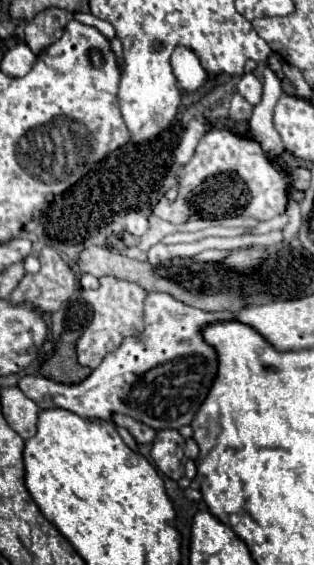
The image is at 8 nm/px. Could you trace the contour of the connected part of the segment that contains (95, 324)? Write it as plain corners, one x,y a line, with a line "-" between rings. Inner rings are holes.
102,277
100,289
80,291
80,297
92,305
94,317
92,323
84,329
82,337
78,339
78,363
96,369
108,351
118,349
124,337
134,337
144,329
142,305
144,305
146,291
140,285
130,281
122,281
116,277

